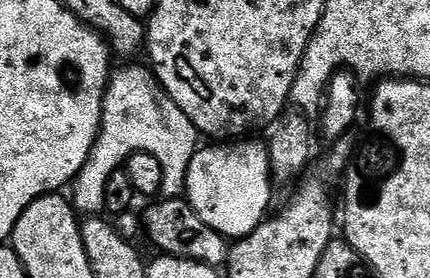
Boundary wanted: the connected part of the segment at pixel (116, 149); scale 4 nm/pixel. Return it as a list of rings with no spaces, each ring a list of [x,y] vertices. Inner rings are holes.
[[[123,65],[120,71],[119,68],[112,70],[95,144],[70,188],[70,202],[83,217],[95,217],[103,211],[105,181],[109,181],[113,172],[120,170],[133,153],[153,153],[163,166],[163,191],[171,197],[182,196],[190,161],[201,143],[201,132],[178,105],[170,101],[164,102],[164,107],[159,104],[155,96],[157,80],[154,74],[146,66],[127,66],[131,65]]]

